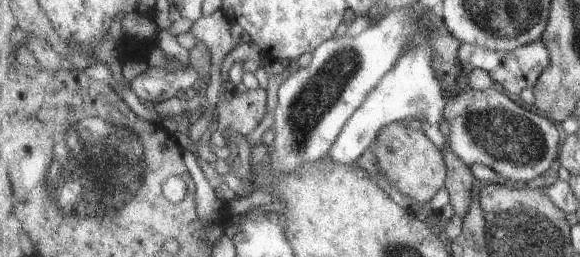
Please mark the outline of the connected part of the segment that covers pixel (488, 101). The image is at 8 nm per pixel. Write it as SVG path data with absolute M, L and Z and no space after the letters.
M458 88L448 95L445 120L451 128L449 142L457 156L471 167L487 165L508 178L509 183L514 180L525 185L544 173L554 172L561 163L564 126L546 114L532 113L498 90L491 88L480 92Z

